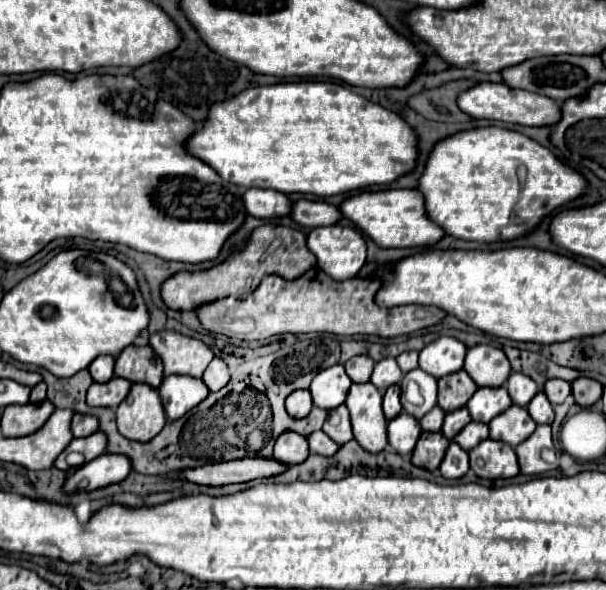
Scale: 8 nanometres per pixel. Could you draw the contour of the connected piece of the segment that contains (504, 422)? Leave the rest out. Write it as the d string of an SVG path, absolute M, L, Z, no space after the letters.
M511 405L505 413L497 415L489 423L489 439L503 441L509 443L511 447L517 447L535 431L535 427L537 423L529 417L525 407Z

